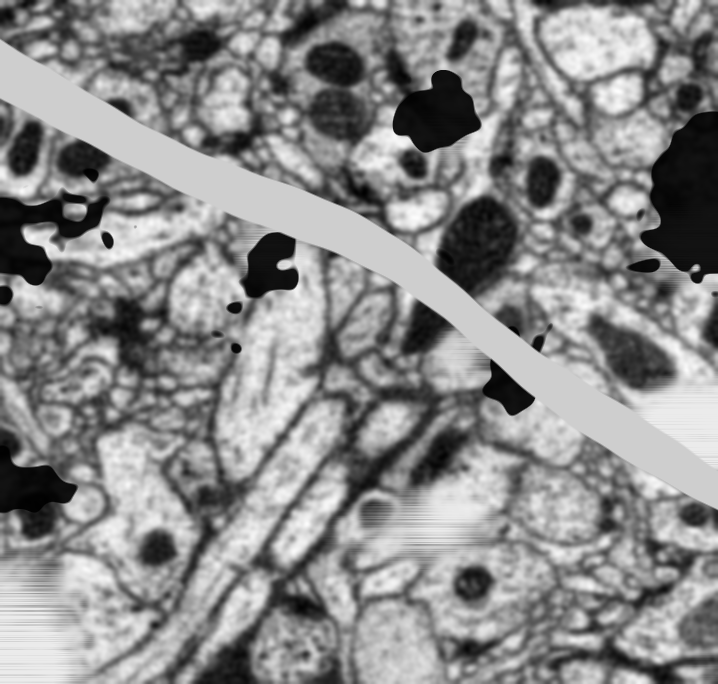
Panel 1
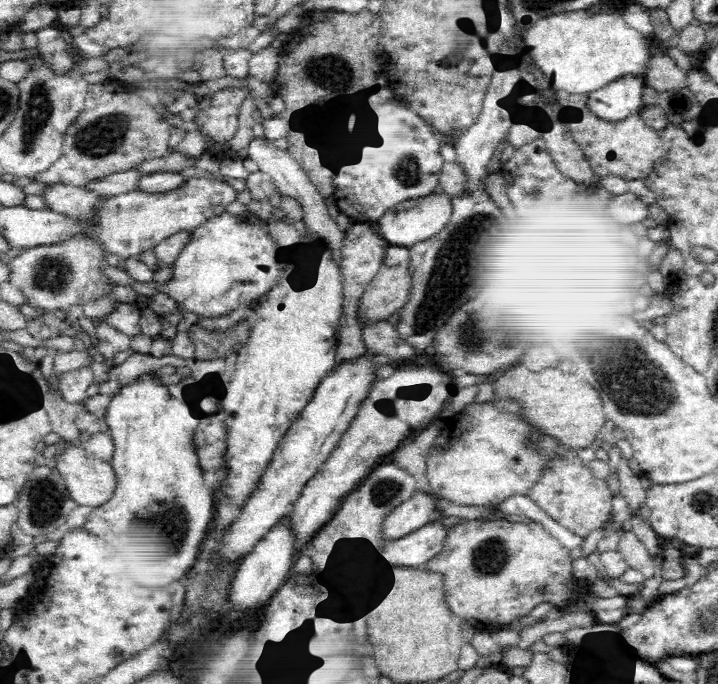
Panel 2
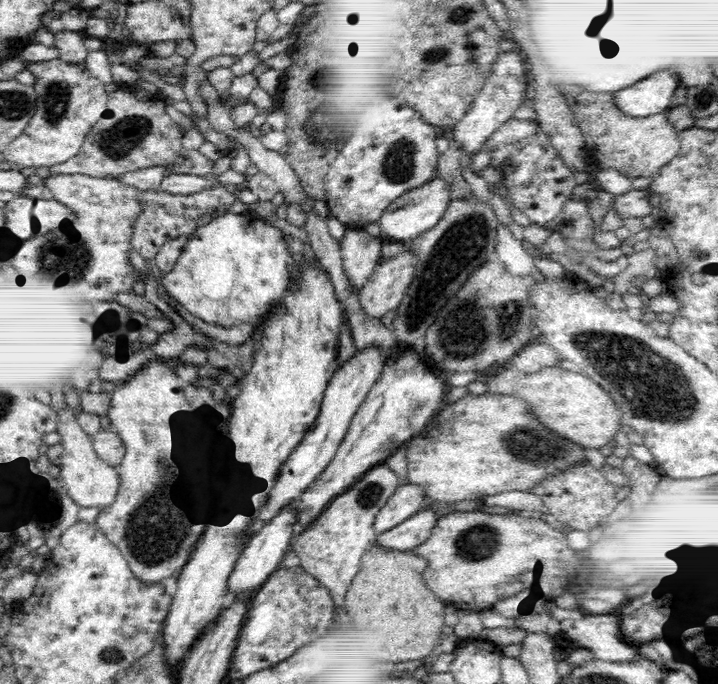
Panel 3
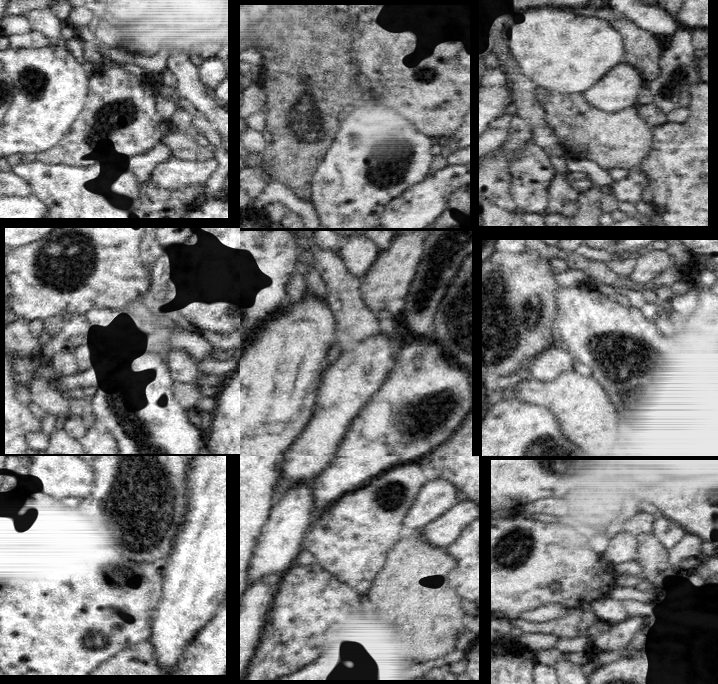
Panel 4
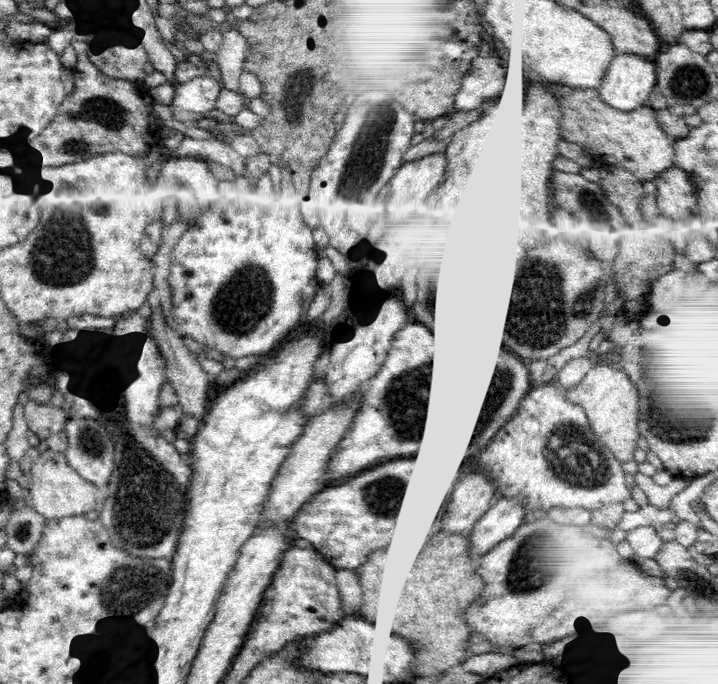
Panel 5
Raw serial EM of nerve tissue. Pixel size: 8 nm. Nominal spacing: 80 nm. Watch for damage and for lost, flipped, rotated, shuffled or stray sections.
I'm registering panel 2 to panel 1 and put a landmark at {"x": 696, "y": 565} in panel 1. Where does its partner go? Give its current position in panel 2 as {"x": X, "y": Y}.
{"x": 699, "y": 560}

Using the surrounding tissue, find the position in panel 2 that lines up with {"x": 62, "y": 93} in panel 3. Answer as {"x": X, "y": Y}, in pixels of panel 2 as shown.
{"x": 41, "y": 87}

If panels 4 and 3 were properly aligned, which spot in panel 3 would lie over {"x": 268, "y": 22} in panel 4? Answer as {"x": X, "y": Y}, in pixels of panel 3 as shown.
{"x": 292, "y": 28}

